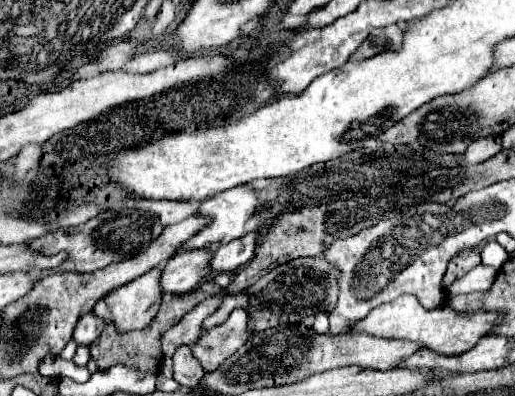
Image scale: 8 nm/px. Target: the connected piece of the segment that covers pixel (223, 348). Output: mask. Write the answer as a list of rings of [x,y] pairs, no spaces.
[[[235,309],[231,317],[209,331],[201,331],[193,355],[201,361],[205,371],[215,371],[227,357],[243,347],[255,331],[249,329],[249,313],[245,309]]]

